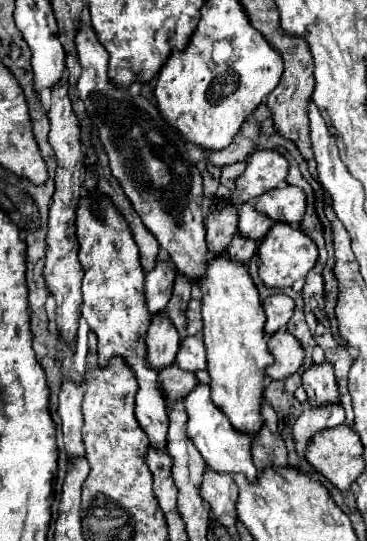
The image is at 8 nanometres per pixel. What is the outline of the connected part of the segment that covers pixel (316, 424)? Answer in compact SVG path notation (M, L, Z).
M341 404L331 406L319 406L319 408L305 408L305 412L297 418L293 426L293 440L295 440L295 452L299 456L305 456L305 448L313 434L335 428L343 424L343 408Z

